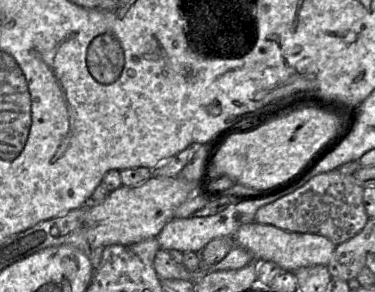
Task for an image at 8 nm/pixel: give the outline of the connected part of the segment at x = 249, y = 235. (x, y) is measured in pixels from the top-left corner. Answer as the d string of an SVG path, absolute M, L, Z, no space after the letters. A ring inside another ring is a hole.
M251 222L241 225L232 236L234 245L249 251L255 261L272 261L283 271L295 272L301 267L328 265L336 244L330 239L310 233L290 232L269 224Z

